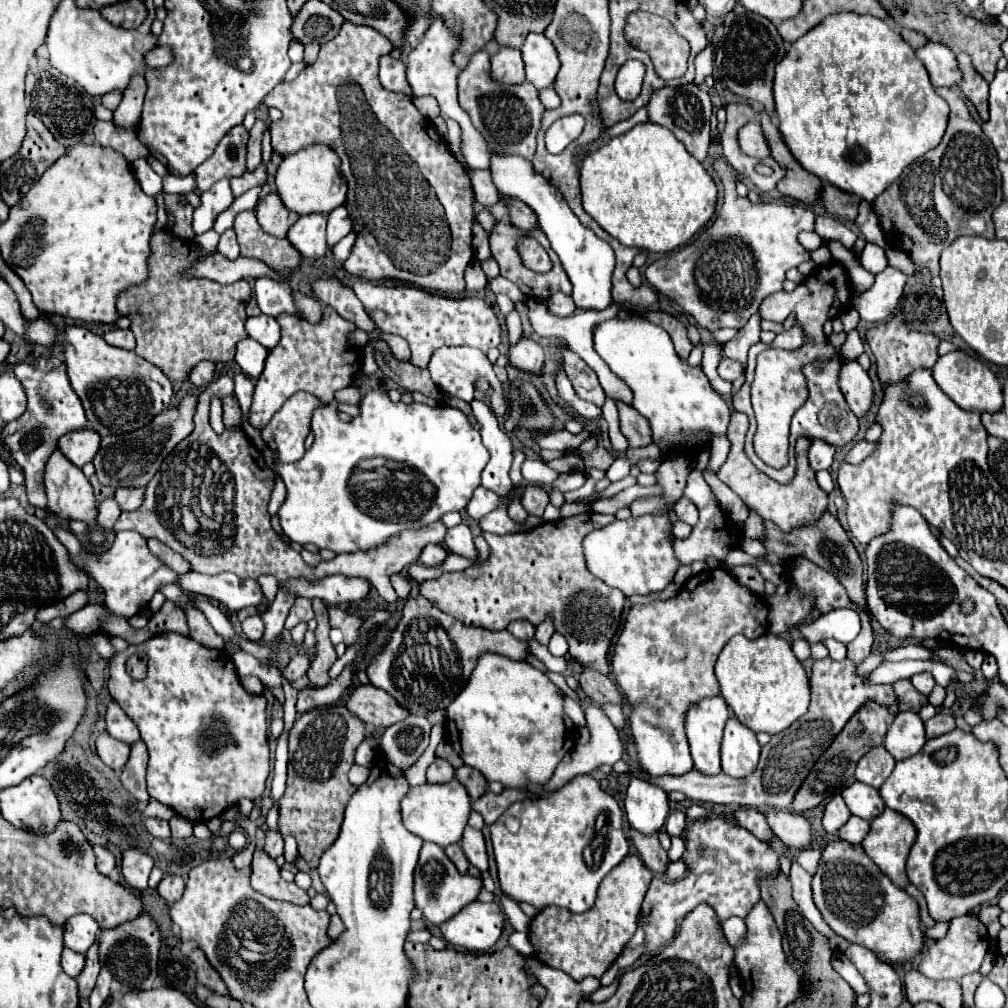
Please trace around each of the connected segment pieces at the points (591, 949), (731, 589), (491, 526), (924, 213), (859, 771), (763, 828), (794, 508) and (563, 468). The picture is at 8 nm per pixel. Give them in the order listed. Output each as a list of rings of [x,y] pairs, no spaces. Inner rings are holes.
[[[628,854],[602,880],[592,910],[574,914],[566,908],[556,906],[544,908],[530,924],[530,942],[534,946],[536,958],[550,968],[564,970],[574,980],[582,980],[586,976],[602,978],[638,928],[636,918],[650,880],[652,874],[642,864],[642,860],[636,854]]]
[[[716,568],[716,570],[706,570],[706,572],[700,572],[696,576],[692,576],[684,588],[680,590],[680,594],[672,600],[666,600],[666,602],[650,602],[646,606],[632,606],[628,616],[626,616],[626,622],[624,622],[624,628],[620,632],[620,636],[616,638],[616,646],[614,646],[614,656],[612,656],[612,674],[614,674],[614,680],[616,684],[622,688],[622,692],[626,694],[626,700],[628,704],[632,706],[632,712],[630,712],[630,730],[632,730],[632,736],[634,736],[634,744],[636,744],[636,752],[638,752],[638,762],[642,766],[642,770],[646,770],[650,776],[682,776],[686,772],[690,772],[694,766],[692,766],[692,758],[690,758],[690,750],[688,750],[688,740],[686,740],[686,734],[684,734],[684,716],[686,716],[686,710],[698,702],[700,698],[708,698],[708,696],[718,696],[720,694],[720,684],[716,680],[716,674],[714,674],[714,664],[718,660],[718,654],[720,650],[728,644],[728,640],[736,634],[744,634],[746,638],[758,638],[762,634],[768,632],[768,606],[764,600],[760,600],[758,596],[754,596],[750,590],[746,590],[744,586],[740,586],[732,576],[730,572],[722,570],[722,568]]]
[[[502,504],[498,506],[496,510],[488,512],[486,516],[480,518],[480,528],[482,532],[492,532],[492,534],[498,534],[498,536],[504,536],[504,534],[518,534],[518,532],[530,532],[534,530],[536,526],[542,526],[544,524],[544,518],[538,518],[538,520],[526,520],[522,524],[514,522],[510,516],[508,516],[508,504]]]
[[[938,88],[936,90],[946,102],[948,102],[948,106],[950,106],[950,122],[948,122],[948,128],[946,128],[946,134],[944,134],[944,138],[942,138],[942,142],[934,148],[934,150],[930,150],[928,154],[924,154],[922,158],[918,158],[914,164],[910,164],[876,200],[874,200],[874,212],[876,212],[876,216],[878,216],[878,220],[880,220],[880,226],[882,224],[886,224],[886,218],[890,218],[892,222],[894,222],[894,232],[890,230],[892,226],[882,226],[882,232],[884,232],[884,236],[886,236],[886,242],[890,244],[890,246],[898,246],[898,248],[902,248],[912,260],[914,260],[914,264],[916,264],[916,278],[922,282],[922,278],[920,278],[920,268],[922,266],[928,266],[930,268],[930,272],[932,272],[932,276],[938,276],[940,274],[940,252],[944,250],[944,248],[948,248],[956,238],[960,238],[960,236],[984,236],[984,238],[994,238],[994,224],[992,224],[992,212],[994,212],[994,208],[998,206],[998,204],[1002,204],[1002,200],[1004,200],[1004,196],[1002,196],[1002,178],[1000,178],[1000,172],[998,172],[998,156],[996,156],[996,150],[994,150],[994,146],[992,146],[992,142],[986,138],[986,134],[982,132],[982,128],[980,128],[980,124],[972,118],[972,114],[968,112],[968,108],[966,108],[966,104],[964,104],[964,100],[958,96],[958,92],[954,92],[954,90],[950,90],[950,88]]]
[[[874,746],[866,756],[860,758],[860,762],[856,764],[856,780],[872,786],[872,788],[880,788],[884,784],[884,780],[892,774],[896,760],[888,754],[888,750],[884,746]]]
[[[742,808],[742,810],[734,812],[734,818],[738,820],[740,826],[744,826],[746,830],[750,830],[756,838],[762,838],[764,842],[770,842],[772,830],[770,830],[770,826],[766,824],[766,818],[764,818],[762,812],[758,812],[758,810],[754,810],[754,808],[750,808],[750,810],[744,810],[744,808]]]
[[[735,411],[731,415],[728,425],[728,438],[732,442],[732,448],[730,448],[728,460],[716,472],[718,478],[732,492],[736,492],[748,508],[754,508],[762,518],[772,520],[784,532],[792,530],[792,526],[804,526],[804,524],[810,524],[810,522],[818,520],[820,514],[826,512],[826,508],[828,508],[828,494],[818,486],[816,472],[810,468],[810,462],[808,462],[810,438],[798,438],[798,442],[796,442],[796,460],[798,460],[798,466],[796,466],[794,480],[790,484],[778,484],[772,478],[768,478],[764,472],[760,472],[750,462],[750,458],[746,456],[746,452],[744,452],[744,438],[746,438],[748,428],[748,417],[744,413]]]
[[[572,453],[566,455],[564,458],[552,460],[548,462],[547,465],[560,474],[575,470],[584,471],[585,469],[583,460]]]

